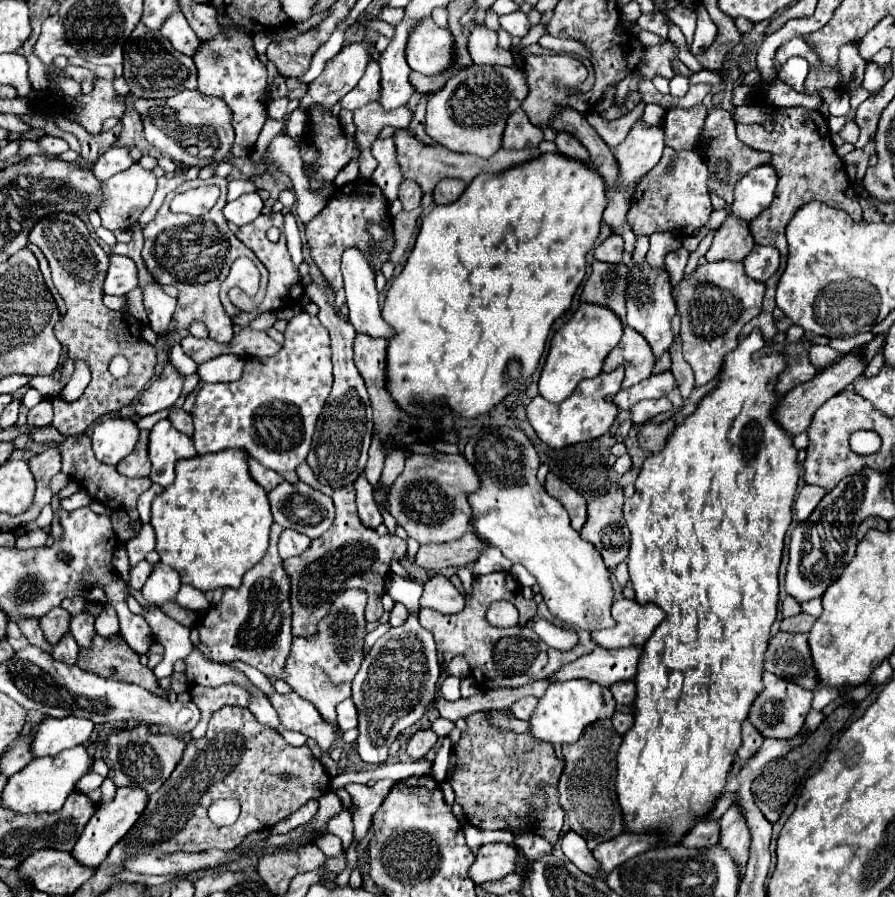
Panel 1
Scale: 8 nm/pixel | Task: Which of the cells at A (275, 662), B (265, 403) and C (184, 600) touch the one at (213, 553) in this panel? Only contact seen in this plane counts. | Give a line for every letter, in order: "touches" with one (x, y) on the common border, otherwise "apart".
A: touches (255, 564)
B: touches (224, 449)
C: touches (194, 587)

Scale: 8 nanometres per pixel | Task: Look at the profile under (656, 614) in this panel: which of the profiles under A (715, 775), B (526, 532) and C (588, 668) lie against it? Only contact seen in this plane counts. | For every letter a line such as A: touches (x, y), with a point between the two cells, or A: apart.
A: touches (659, 622)
B: touches (613, 619)
C: touches (620, 647)

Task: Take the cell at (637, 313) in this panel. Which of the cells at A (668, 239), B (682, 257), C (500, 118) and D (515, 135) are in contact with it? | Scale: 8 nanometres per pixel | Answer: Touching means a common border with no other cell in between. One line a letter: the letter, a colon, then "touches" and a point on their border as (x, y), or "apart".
A: touches (651, 265)
B: touches (669, 277)
C: apart
D: apart

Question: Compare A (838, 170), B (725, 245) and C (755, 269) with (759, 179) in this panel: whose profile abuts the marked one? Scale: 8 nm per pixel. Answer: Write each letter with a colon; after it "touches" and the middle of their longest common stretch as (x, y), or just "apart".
A: touches (774, 191)
B: touches (738, 217)
C: apart

